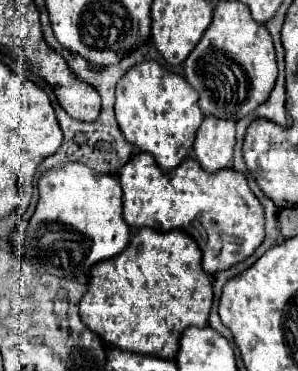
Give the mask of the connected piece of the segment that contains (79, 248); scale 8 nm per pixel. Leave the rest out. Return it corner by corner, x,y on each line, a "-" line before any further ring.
64,164
60,170
48,170
38,180
40,200
34,216
26,226
26,236
18,244
16,256
36,266
42,272
60,278
82,278
90,268
102,260
118,256
130,242
130,226
122,216
122,188
114,176
94,172
84,164

